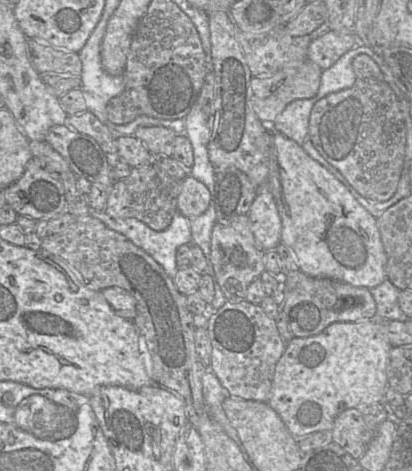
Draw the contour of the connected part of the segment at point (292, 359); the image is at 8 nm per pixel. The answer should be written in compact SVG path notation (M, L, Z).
M361 320L358 322L334 322L315 336L293 337L286 344L285 351L276 364L272 387L270 391L270 397L267 403L280 416L289 432L297 439L313 432L331 431L337 415L342 411L349 408L366 406L380 402L380 400L384 396L385 388L387 385L386 371L389 351L391 347L392 346L386 340L385 335L380 331L380 322L378 320Z

